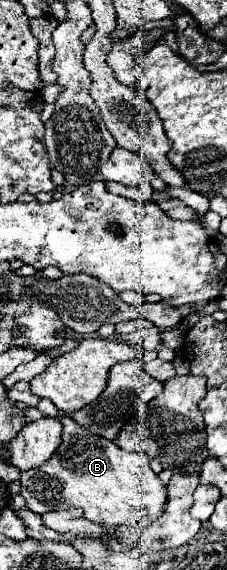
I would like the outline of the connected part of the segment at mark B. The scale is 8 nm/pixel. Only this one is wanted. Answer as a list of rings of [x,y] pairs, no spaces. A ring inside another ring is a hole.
[[[68,415],[60,417],[64,423],[62,443],[54,457],[38,469],[26,469],[20,475],[22,491],[30,511],[42,515],[56,509],[80,507],[84,517],[104,527],[114,525],[150,525],[164,509],[166,487],[150,469],[150,459],[142,453],[122,451],[116,443],[90,433]],[[146,509],[146,515],[142,511]]]

